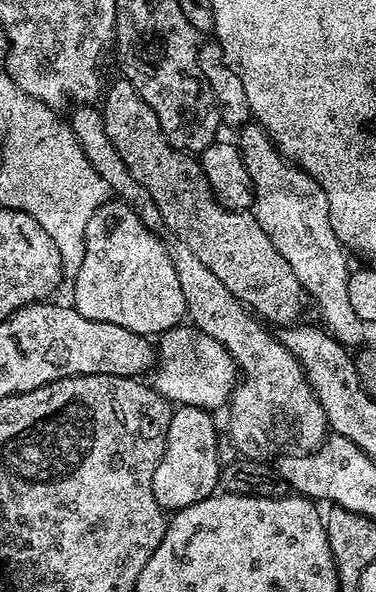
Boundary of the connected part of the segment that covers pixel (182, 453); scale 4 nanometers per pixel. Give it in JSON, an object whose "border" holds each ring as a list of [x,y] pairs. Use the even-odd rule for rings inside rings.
{"border":[[[185,404],[177,407],[170,418],[164,453],[154,470],[152,489],[154,498],[166,510],[179,510],[190,506],[217,491],[222,467],[216,441],[218,431],[212,421],[213,413],[207,408]]]}

